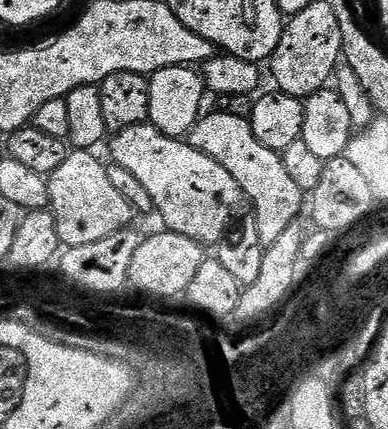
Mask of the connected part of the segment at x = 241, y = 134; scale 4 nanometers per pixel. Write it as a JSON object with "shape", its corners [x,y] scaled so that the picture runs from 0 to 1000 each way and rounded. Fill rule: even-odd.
{"shape":[[[557,259],[549,268],[518,266],[490,308],[490,331],[521,357],[552,366],[552,375],[562,375],[562,385],[572,385],[572,394],[582,394],[582,403],[593,403],[593,413],[603,413],[603,422],[613,422],[621,457],[637,471],[639,464],[649,471],[652,494],[647,492],[647,499],[665,524],[665,552],[675,552],[680,576],[706,571],[706,562],[716,562],[716,552],[727,552],[727,541],[747,534],[747,524],[776,508],[773,492],[778,501],[778,485],[789,473],[786,448],[773,445],[768,431],[758,431],[758,420],[737,406],[737,385],[724,354],[686,347],[686,338],[675,338],[675,329],[665,329],[665,319],[655,319],[649,289],[631,270],[626,277],[624,270],[595,268],[588,259]]]}

